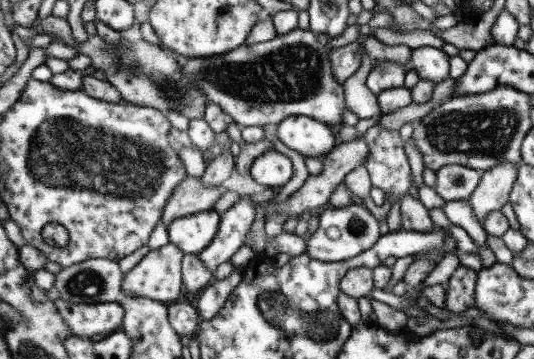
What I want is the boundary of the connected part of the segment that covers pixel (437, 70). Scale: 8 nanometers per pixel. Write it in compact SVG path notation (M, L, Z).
M422 46L412 51L411 62L424 80L444 82L450 76L450 56L441 48Z

